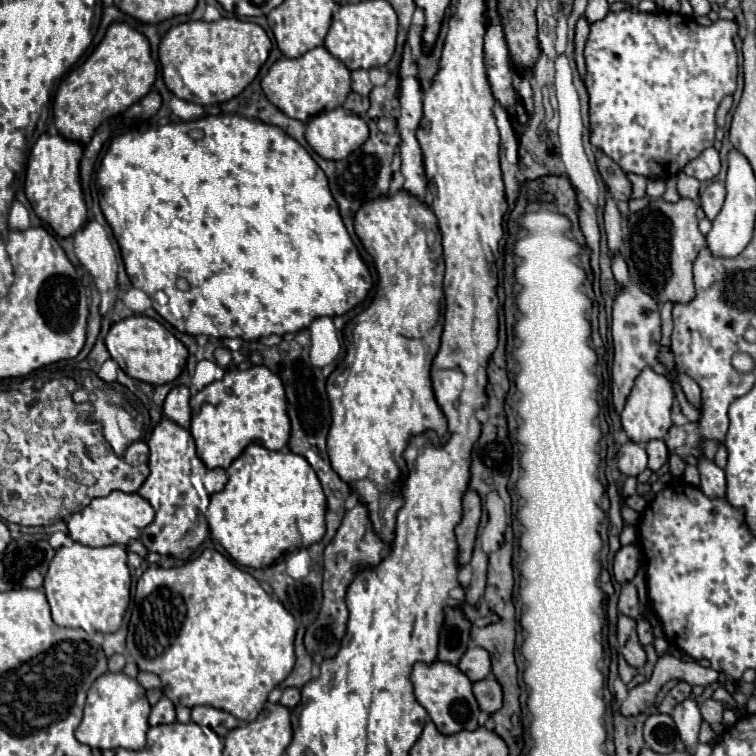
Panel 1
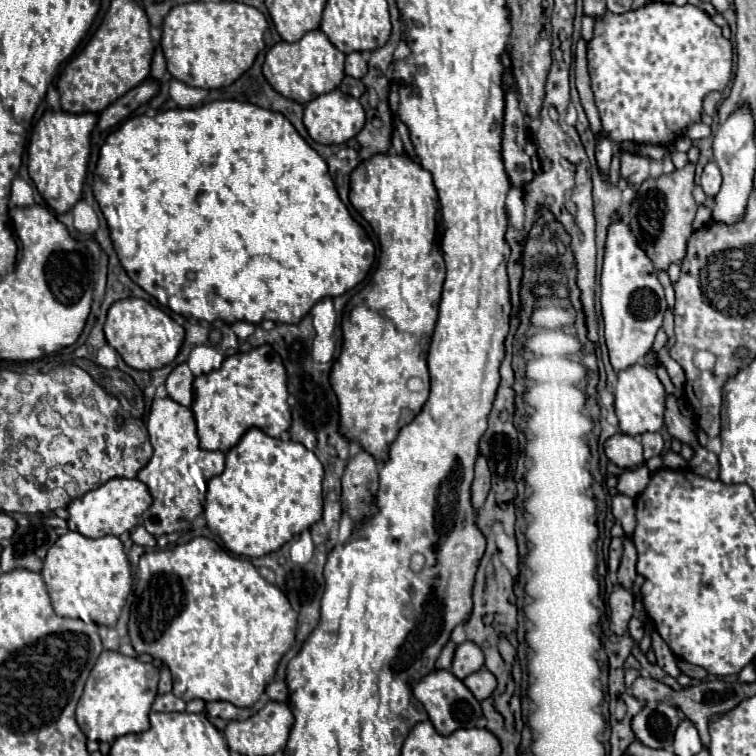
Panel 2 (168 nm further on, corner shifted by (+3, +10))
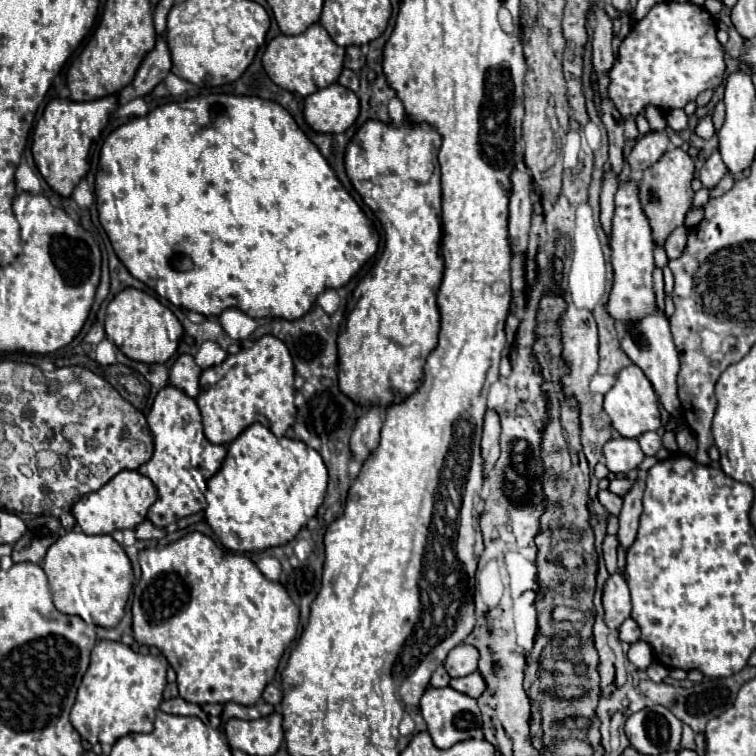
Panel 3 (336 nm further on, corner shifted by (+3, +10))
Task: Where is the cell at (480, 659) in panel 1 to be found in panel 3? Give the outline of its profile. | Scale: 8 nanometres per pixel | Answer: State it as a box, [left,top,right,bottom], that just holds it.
[444,644,478,678]

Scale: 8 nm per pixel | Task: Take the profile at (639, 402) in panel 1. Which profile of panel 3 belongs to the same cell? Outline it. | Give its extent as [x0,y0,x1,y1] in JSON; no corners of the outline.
[604,364,660,438]

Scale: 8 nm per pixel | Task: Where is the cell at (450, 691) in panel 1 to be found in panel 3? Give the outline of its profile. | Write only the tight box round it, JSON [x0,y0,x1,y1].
[420,686,484,748]

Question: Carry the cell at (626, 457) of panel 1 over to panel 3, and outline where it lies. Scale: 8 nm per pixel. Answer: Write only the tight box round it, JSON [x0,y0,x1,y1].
[604,438,644,474]

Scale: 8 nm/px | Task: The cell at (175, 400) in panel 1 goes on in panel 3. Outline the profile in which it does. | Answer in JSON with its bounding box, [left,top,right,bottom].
[170,354,202,398]

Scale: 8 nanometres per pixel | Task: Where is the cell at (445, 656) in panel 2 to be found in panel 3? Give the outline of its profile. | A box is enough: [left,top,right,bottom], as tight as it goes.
[430,666,450,688]

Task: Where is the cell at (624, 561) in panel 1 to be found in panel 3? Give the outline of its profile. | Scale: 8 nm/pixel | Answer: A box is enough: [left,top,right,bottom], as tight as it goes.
[604,536,618,574]

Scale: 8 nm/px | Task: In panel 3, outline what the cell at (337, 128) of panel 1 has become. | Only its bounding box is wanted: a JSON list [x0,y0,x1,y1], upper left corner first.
[304,84,358,134]

